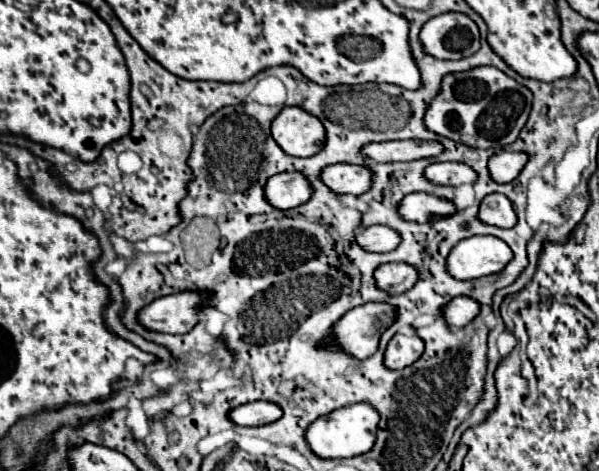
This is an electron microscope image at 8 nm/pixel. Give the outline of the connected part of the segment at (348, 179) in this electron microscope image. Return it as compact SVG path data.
M333 164L321 172L323 182L337 194L365 194L371 190L373 172L357 164Z

